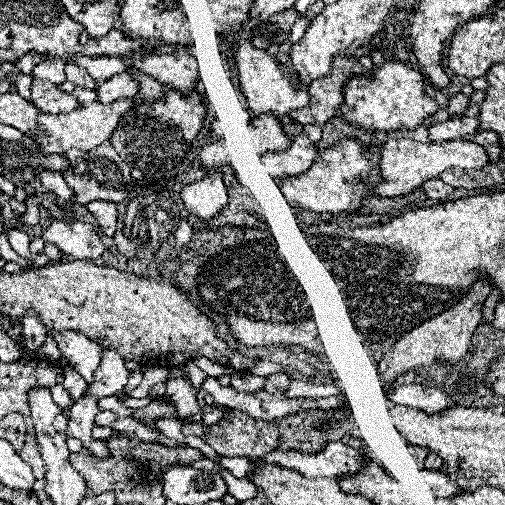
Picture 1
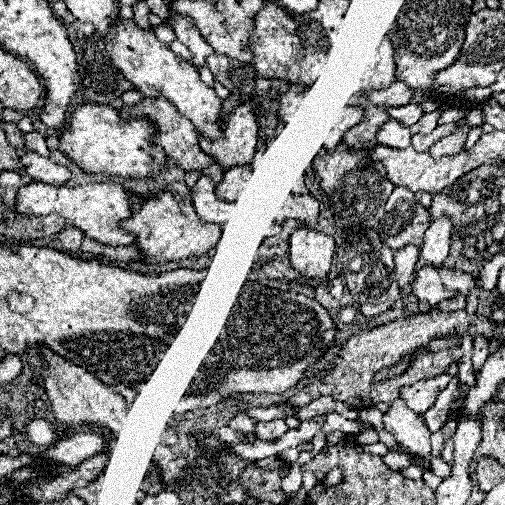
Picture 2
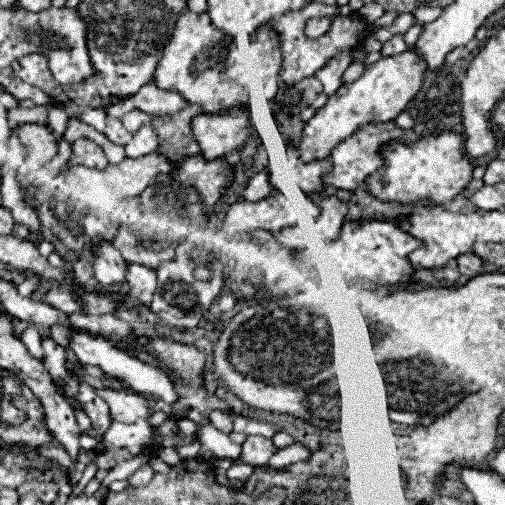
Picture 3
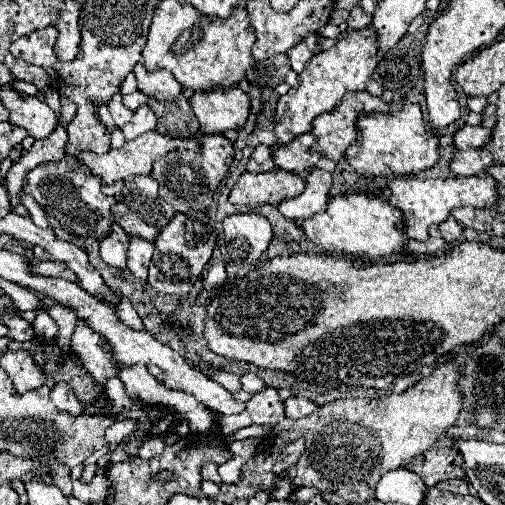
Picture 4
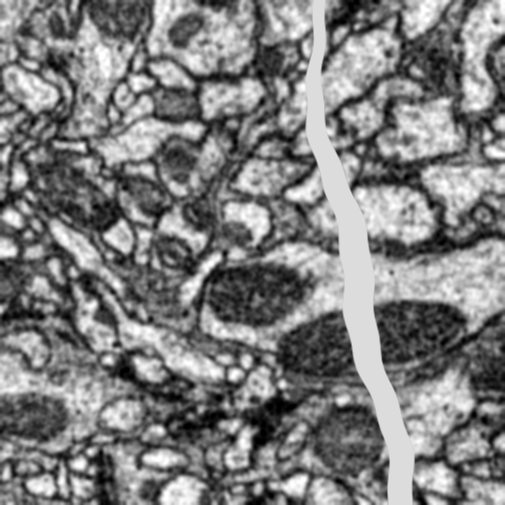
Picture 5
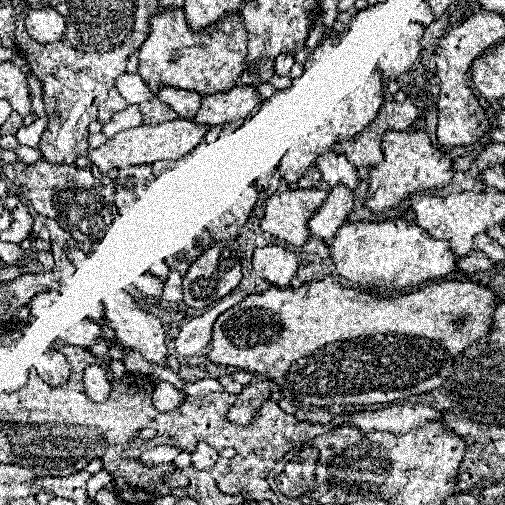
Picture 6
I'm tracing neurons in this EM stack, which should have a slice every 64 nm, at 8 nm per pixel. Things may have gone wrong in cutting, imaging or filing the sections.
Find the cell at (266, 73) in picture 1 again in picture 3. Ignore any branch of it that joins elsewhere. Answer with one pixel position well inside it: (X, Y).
(308, 178)

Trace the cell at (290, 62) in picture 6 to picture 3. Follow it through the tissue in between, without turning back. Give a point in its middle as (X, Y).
(332, 77)

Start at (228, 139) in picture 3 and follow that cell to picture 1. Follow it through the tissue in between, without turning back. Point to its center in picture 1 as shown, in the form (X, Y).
(181, 71)

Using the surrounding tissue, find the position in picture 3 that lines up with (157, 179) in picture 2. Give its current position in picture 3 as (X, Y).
(376, 198)

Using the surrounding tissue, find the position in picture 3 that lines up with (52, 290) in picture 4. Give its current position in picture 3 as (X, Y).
(43, 318)

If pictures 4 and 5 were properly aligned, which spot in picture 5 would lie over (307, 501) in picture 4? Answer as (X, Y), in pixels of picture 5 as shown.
(311, 485)

